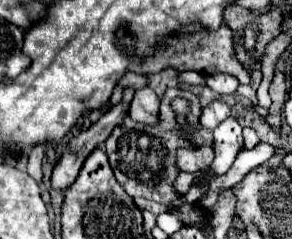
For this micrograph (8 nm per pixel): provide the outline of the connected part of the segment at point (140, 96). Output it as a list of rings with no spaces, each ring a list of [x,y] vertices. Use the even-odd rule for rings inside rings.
[[[141,88],[135,92],[129,116],[135,122],[157,122],[159,120],[159,98],[151,88]]]

